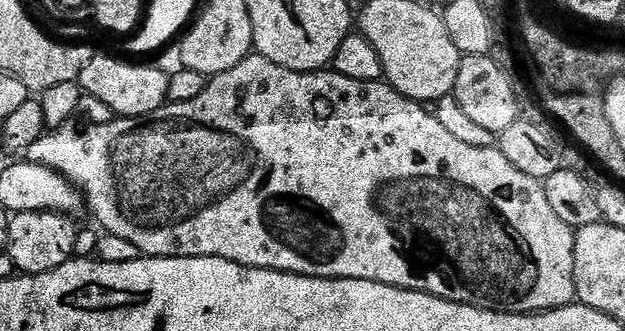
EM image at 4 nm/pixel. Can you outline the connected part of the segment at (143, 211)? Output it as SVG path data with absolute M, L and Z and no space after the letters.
M250 53L246 59L239 61L239 65L235 65L235 69L227 69L223 73L212 76L206 82L203 93L199 93L199 97L195 97L195 101L183 101L182 103L169 101L158 111L151 112L150 115L144 115L138 119L115 117L107 125L91 125L84 121L67 122L62 127L46 130L45 134L39 137L39 141L35 141L35 145L29 147L27 159L30 163L50 167L52 171L59 171L62 175L68 177L77 186L77 190L81 192L87 207L93 210L94 217L101 222L102 228L100 227L100 230L102 232L115 237L124 237L127 241L131 241L131 245L135 245L135 249L141 251L142 256L151 259L215 257L216 259L226 259L232 263L238 263L244 267L258 267L268 271L285 271L289 275L316 275L318 279L375 281L383 285L402 287L408 291L422 291L452 303L466 303L472 307L486 307L489 311L507 311L514 315L531 315L543 311L554 311L560 307L570 306L577 297L577 286L575 285L575 231L574 228L567 226L555 214L555 209L551 209L551 204L547 201L544 182L535 177L527 177L527 173L519 173L519 169L515 169L515 165L511 165L511 161L507 161L507 157L503 157L503 153L496 146L487 149L475 149L475 145L466 145L464 141L458 141L444 125L439 125L436 114L432 110L426 109L414 99L403 97L394 87L390 87L384 81L375 83L371 81L351 81L351 77L343 77L338 71L332 69L292 71L283 65L275 65L271 61L267 61L267 57Z

